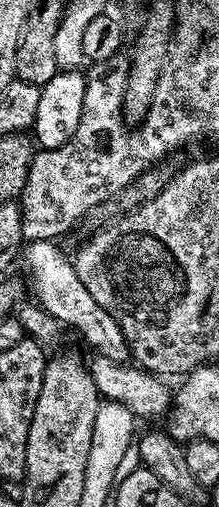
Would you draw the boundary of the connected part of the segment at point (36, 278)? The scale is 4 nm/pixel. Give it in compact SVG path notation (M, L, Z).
M37 239L29 242L22 251L22 263L32 270L32 283L30 279L30 291L34 296L35 302L46 313L50 313L56 318L57 323L63 325L65 328L73 327L78 334L82 335L86 342L93 347L93 352L96 355L106 357L115 363L123 363L129 358L130 352L128 343L124 339L122 329L118 325L118 321L114 321L114 317L110 317L110 313L106 313L102 309L102 305L98 305L98 301L94 301L94 297L90 297L90 292L86 289L86 285L82 285L82 281L78 281L76 276L76 269L71 258L66 259L62 252L56 248L55 242L47 239Z

